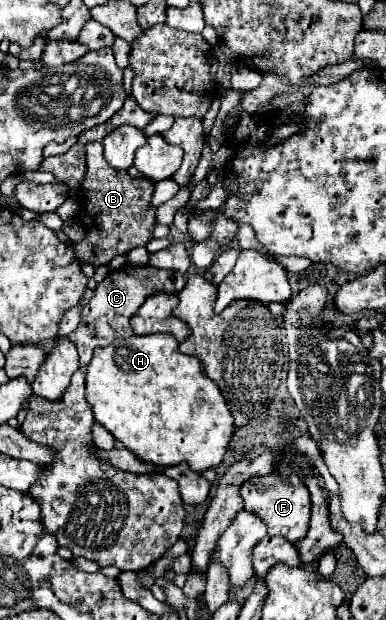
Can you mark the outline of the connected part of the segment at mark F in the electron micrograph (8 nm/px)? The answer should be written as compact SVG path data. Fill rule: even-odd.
M276 473L250 479L248 483L244 483L242 499L244 509L258 515L268 525L268 535L280 535L290 543L298 543L308 533L310 523L308 489L302 483L296 483L296 479L288 479L288 483L284 483L284 479L280 479Z

